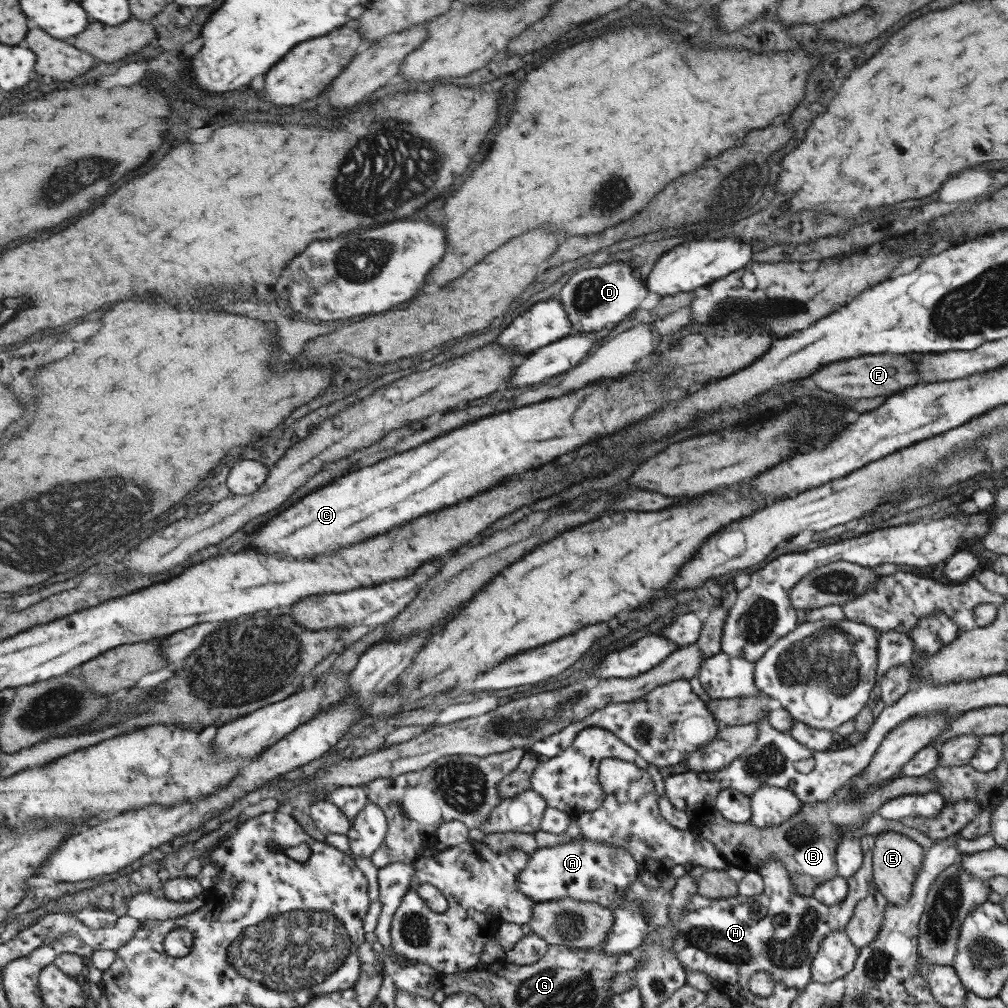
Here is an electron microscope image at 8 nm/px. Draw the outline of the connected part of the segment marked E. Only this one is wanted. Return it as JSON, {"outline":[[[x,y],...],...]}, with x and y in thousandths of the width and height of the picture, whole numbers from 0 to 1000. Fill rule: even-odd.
{"outline":[[[878,824],[867,830],[866,841],[863,843],[865,873],[882,897],[896,899],[903,892],[906,876],[917,852],[917,844],[918,841],[894,826]]]}

